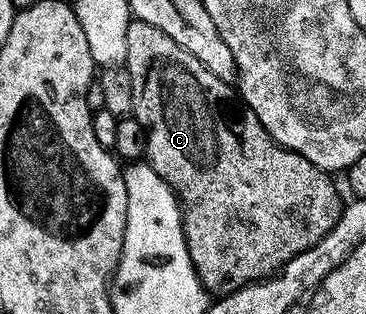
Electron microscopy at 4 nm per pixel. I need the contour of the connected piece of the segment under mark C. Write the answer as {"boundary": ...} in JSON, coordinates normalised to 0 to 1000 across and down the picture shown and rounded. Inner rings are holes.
{"boundary":[[[380,57],[355,67],[347,80],[347,182],[336,210],[352,229],[363,274],[358,366],[396,411],[393,503],[418,529],[423,551],[434,551],[434,564],[445,564],[445,576],[456,576],[462,599],[484,618],[484,643],[495,653],[495,713],[505,732],[505,764],[527,834],[527,866],[544,882],[544,895],[560,911],[574,943],[612,946],[637,927],[650,927],[658,914],[678,914],[683,901],[699,901],[765,863],[779,838],[795,831],[811,809],[828,806],[831,796],[850,793],[855,780],[891,755],[893,742],[904,739],[907,723],[926,704],[937,669],[932,621],[921,611],[918,589],[910,586],[913,561],[896,545],[866,535],[817,487],[790,481],[757,459],[719,411],[719,398],[708,392],[697,360],[667,334],[650,334],[653,315],[645,299],[626,303],[628,268],[587,245],[587,232],[577,232],[577,220],[566,220],[533,182],[522,182],[522,169],[511,169],[511,156],[500,156],[486,137],[467,131],[467,118],[456,118],[456,105],[445,105],[445,92],[423,92],[423,80],[402,80],[402,67]],[[642,334],[648,344],[637,354],[634,404],[626,395],[626,341]]]}

